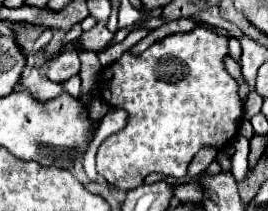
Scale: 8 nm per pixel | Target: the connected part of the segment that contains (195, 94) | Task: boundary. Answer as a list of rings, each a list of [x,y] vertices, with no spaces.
[[[197,28],[193,32],[167,36],[139,56],[125,52],[115,64],[103,68],[99,74],[99,90],[103,100],[127,112],[125,128],[111,134],[97,152],[97,172],[111,186],[125,192],[133,190],[141,186],[145,176],[151,172],[159,172],[169,178],[183,178],[191,160],[201,148],[213,146],[217,150],[223,150],[233,142],[243,120],[243,102],[237,94],[235,78],[229,76],[223,64],[227,52],[229,48],[225,36]]]

